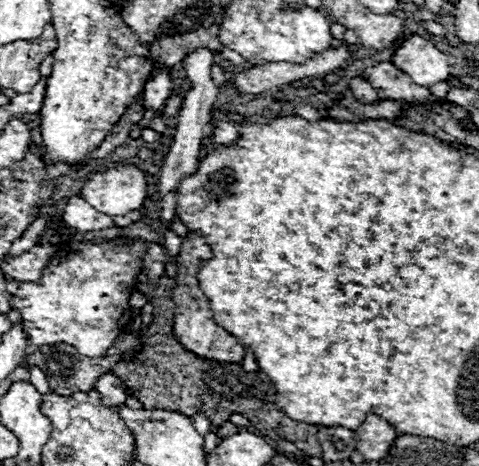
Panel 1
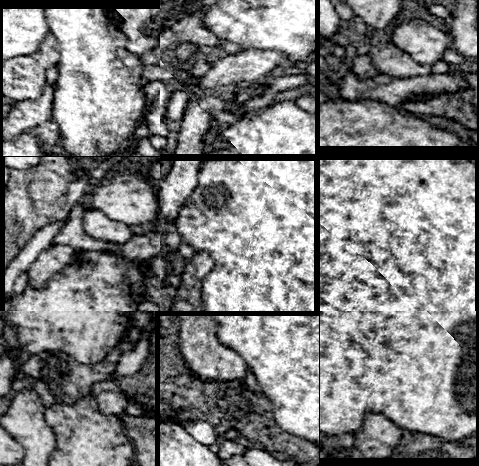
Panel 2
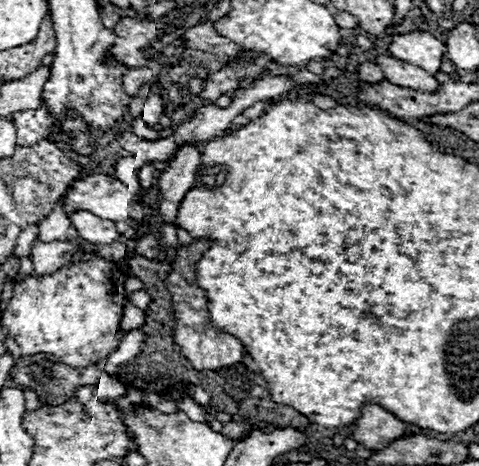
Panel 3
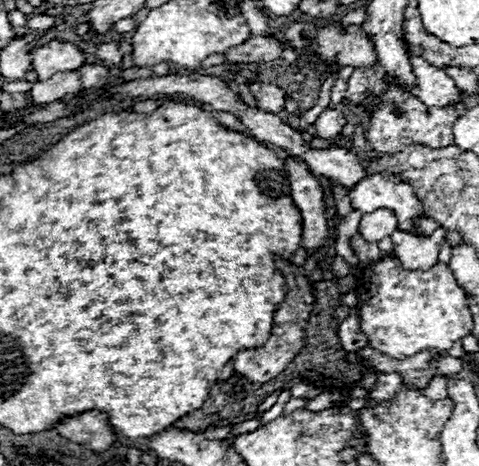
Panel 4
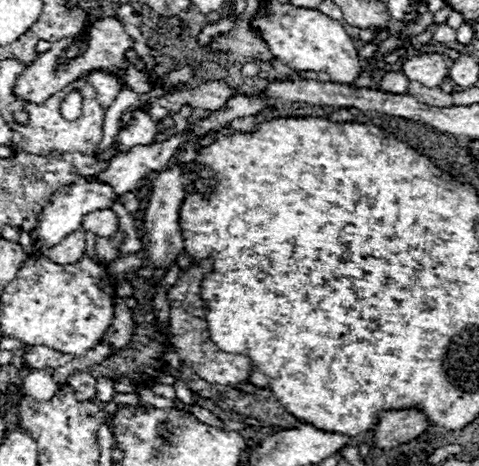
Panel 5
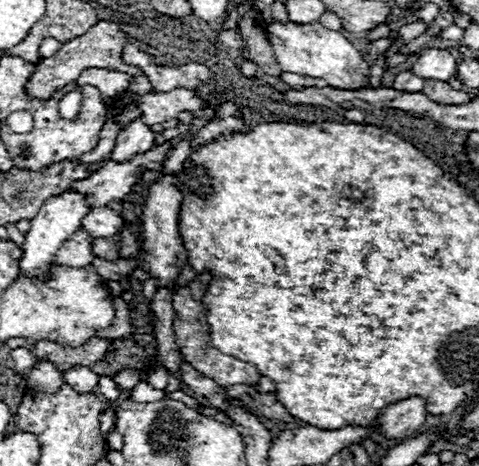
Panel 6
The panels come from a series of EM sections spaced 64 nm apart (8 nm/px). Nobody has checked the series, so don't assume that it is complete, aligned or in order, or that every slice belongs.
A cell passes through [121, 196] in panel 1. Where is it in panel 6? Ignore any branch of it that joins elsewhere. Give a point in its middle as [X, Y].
[62, 216]

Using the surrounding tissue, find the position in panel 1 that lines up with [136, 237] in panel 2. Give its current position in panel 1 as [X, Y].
[120, 229]

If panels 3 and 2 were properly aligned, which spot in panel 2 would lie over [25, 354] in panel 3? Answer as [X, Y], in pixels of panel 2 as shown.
[29, 351]

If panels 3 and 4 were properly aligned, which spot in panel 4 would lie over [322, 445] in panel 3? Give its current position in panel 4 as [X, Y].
[151, 454]

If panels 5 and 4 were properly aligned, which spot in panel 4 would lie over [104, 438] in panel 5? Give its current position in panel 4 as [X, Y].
[367, 435]

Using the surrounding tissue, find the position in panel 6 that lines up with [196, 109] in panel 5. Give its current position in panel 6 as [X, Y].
[195, 110]

